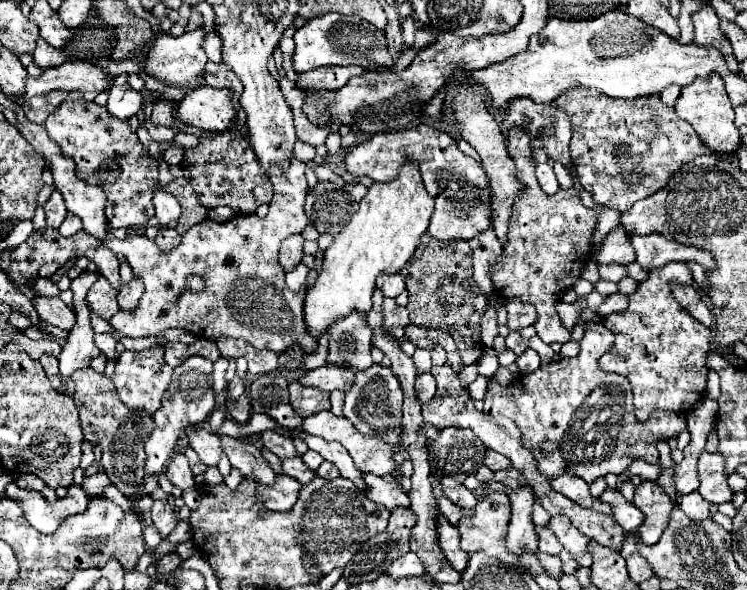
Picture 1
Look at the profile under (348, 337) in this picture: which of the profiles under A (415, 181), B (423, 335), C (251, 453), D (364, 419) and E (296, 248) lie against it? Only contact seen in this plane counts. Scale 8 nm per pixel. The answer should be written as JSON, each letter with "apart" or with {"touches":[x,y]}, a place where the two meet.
{"A":{"touches":[345,316]},"B":"apart","C":"apart","D":{"touches":[365,368]},"E":"apart"}

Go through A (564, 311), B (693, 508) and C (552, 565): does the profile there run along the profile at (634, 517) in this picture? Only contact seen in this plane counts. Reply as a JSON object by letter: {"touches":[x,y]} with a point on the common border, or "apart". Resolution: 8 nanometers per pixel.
{"A":"apart","B":"apart","C":"apart"}

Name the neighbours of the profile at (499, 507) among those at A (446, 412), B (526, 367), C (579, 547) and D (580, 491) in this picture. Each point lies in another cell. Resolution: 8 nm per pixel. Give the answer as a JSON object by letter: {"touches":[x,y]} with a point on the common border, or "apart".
{"A":"apart","B":"apart","C":"apart","D":"apart"}

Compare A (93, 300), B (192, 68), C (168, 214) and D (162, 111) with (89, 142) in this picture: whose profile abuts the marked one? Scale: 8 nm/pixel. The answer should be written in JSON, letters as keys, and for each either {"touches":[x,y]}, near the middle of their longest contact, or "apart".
{"A":"apart","B":"apart","C":{"touches":[153,204]},"D":"apart"}

